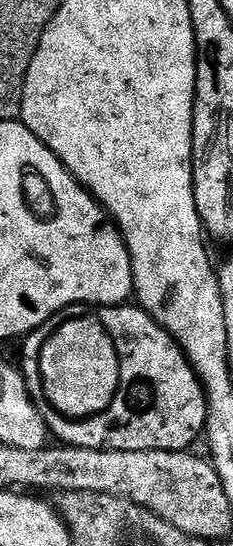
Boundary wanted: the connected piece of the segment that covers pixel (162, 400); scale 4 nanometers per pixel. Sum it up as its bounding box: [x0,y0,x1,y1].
[19,303,209,453]

